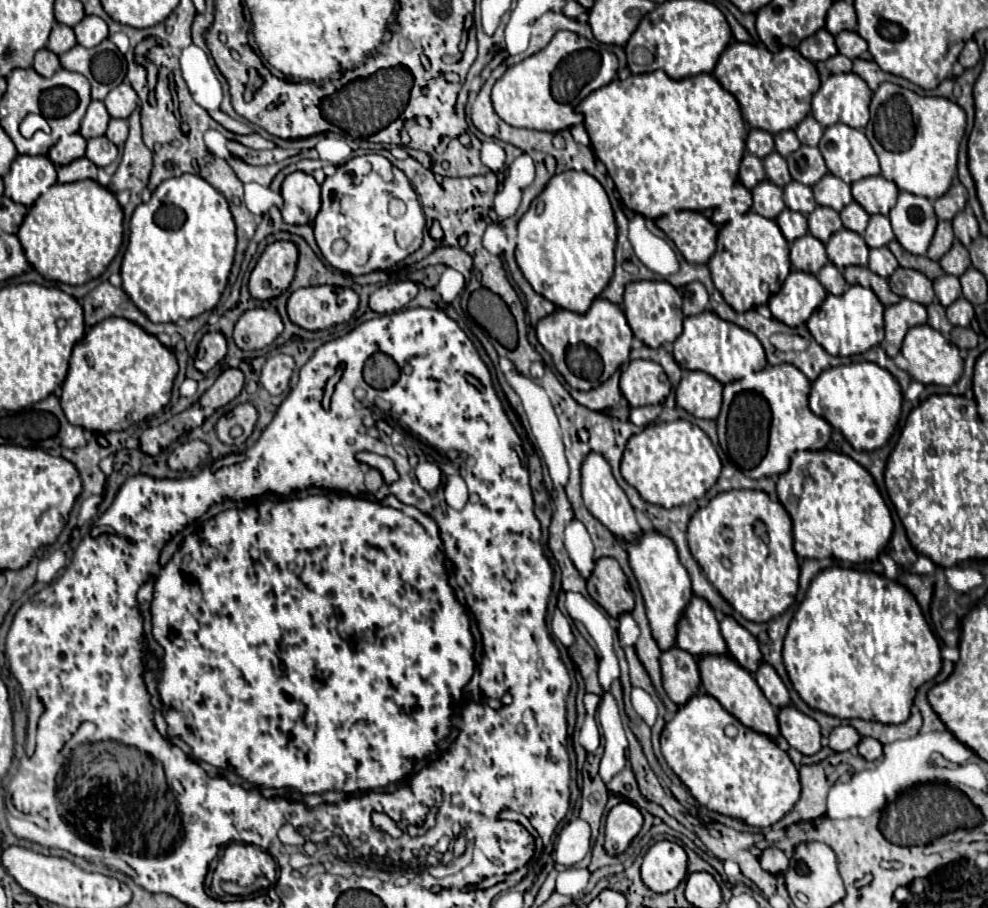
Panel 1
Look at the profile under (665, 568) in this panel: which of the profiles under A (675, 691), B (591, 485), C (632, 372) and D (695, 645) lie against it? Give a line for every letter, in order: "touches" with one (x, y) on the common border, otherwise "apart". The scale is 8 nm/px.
A: touches (669, 649)
B: touches (635, 541)
C: apart
D: touches (680, 620)

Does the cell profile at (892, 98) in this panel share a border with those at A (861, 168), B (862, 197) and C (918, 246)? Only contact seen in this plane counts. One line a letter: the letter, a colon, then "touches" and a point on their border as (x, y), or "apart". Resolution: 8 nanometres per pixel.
A: touches (876, 155)
B: touches (890, 180)
C: touches (917, 194)

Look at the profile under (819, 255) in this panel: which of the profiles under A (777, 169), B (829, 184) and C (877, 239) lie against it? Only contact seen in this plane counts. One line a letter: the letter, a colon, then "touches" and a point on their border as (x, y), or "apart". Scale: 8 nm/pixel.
A: apart
B: apart
C: apart

